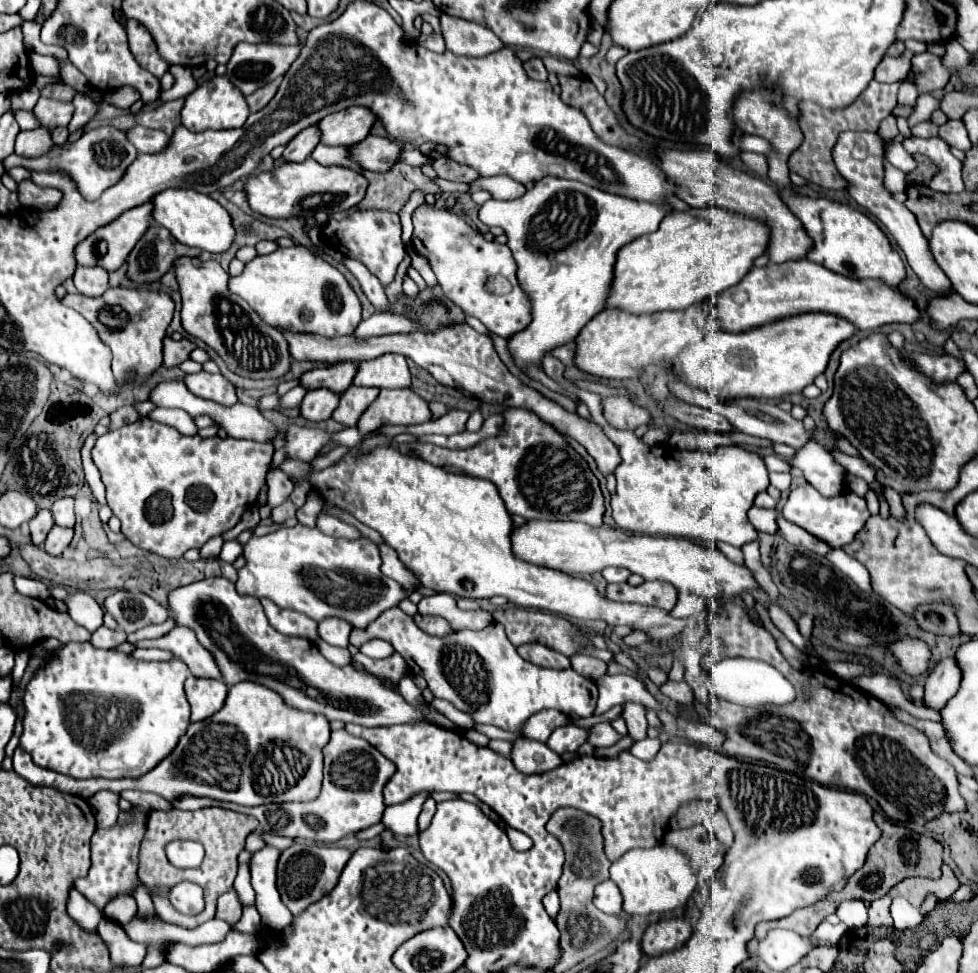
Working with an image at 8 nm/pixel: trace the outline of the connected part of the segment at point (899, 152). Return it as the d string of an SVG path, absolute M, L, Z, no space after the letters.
M885 140L885 148L887 148L887 158L889 158L889 162L891 162L895 168L899 168L899 170L905 172L905 174L909 174L909 172L915 170L917 162L915 162L913 156L901 146L901 142Z

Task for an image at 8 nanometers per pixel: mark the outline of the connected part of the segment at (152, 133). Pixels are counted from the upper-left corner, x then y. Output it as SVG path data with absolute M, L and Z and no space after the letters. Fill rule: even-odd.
M135 126L133 130L127 132L131 142L139 152L161 152L171 144L171 136L165 134L163 130L151 130L143 126Z

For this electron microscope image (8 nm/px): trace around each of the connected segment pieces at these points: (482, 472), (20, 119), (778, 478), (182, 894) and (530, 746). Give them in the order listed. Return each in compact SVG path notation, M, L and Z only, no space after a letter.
M509 408L501 416L503 416L501 432L497 436L481 440L479 444L475 444L471 448L449 450L449 448L439 448L433 444L413 442L413 444L399 444L397 450L405 456L417 456L417 458L431 462L435 466L457 466L465 474L491 480L499 488L499 494L501 494L507 510L511 514L523 516L527 520L577 520L577 522L587 522L593 526L603 524L605 506L603 506L603 494L599 490L599 482L591 474L587 462L563 440L563 436L557 434L551 424L545 424L537 414L533 414L529 410Z
M19 110L19 112L15 112L15 118L17 118L17 124L21 126L21 130L31 130L31 128L39 126L37 118L35 118L31 112L27 112L27 110Z
M771 472L771 474L769 474L769 480L771 480L771 486L775 486L775 488L777 488L777 490L781 490L781 492L789 490L789 486L791 486L791 474Z
M179 882L167 890L171 906L181 914L199 914L203 910L203 890L193 882Z
M521 736L521 738L513 740L511 744L513 744L511 760L525 774L547 772L547 770L557 768L561 764L559 754L555 754L553 750L549 750L543 742L537 742L537 740Z

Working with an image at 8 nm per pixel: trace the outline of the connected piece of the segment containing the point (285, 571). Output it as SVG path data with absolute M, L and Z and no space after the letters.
M297 524L293 528L279 528L265 536L253 536L243 546L243 556L247 562L239 570L239 580L237 580L239 594L269 598L277 606L307 614L315 622L321 622L325 618L341 618L349 622L353 628L367 628L369 622L373 622L379 614L399 606L399 602L407 598L403 586L399 586L399 582L387 578L381 572L379 548L367 538L357 538L357 540L335 538L323 534L319 528L307 528L303 524Z

